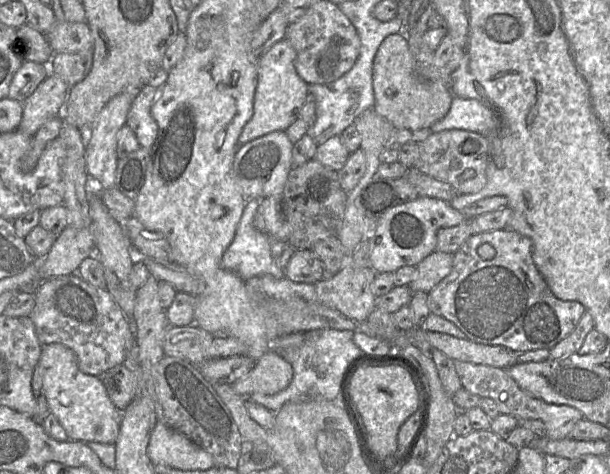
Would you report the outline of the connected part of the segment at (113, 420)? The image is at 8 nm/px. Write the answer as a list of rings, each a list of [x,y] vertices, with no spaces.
[[[60,343],[42,346],[38,365],[49,411],[65,430],[68,439],[83,443],[115,444],[123,412],[114,406],[98,377],[79,369],[74,352]]]

